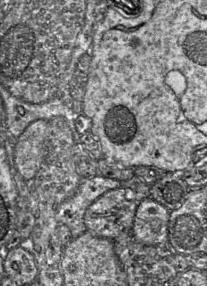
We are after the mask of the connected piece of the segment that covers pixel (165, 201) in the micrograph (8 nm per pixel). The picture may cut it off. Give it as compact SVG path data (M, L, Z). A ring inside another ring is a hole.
M184 171L168 172L150 185L150 197L170 211L178 209L190 190L183 179Z

